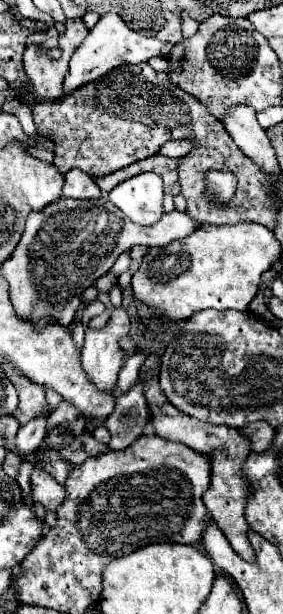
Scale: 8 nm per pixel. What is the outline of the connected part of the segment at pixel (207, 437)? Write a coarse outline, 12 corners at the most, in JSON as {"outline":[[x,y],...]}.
{"outline":[[140,370],[154,434],[212,462],[202,498],[234,552],[254,562],[236,428],[180,414]]}

